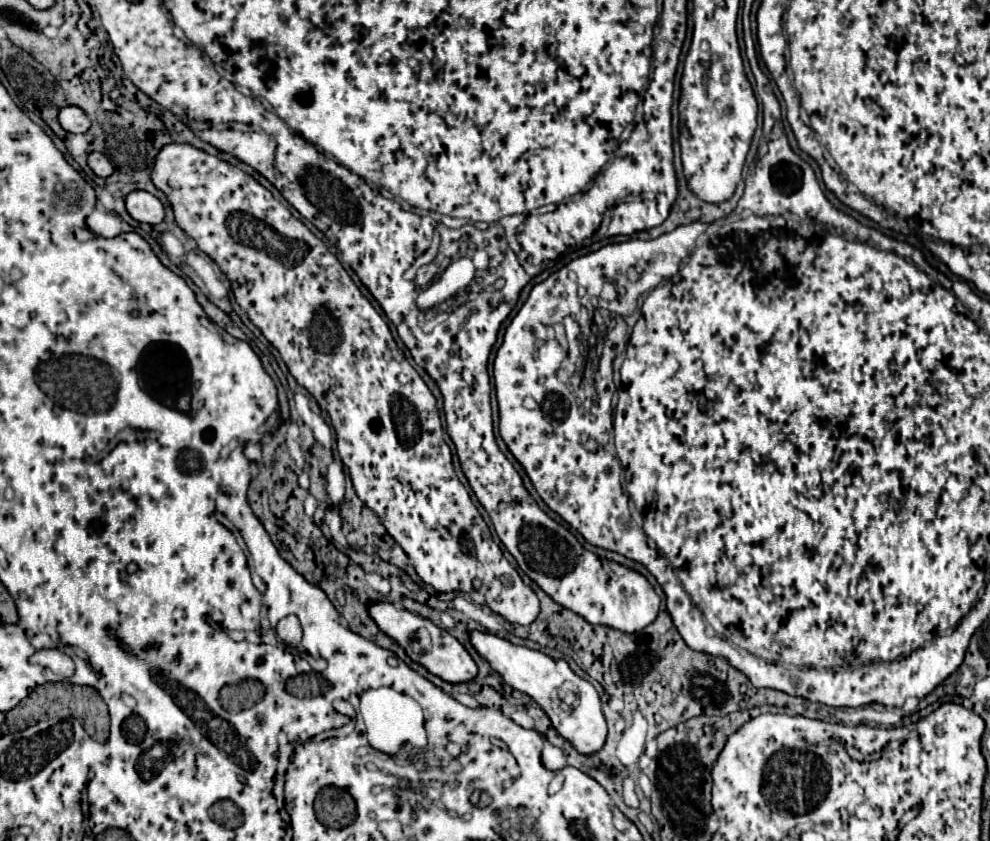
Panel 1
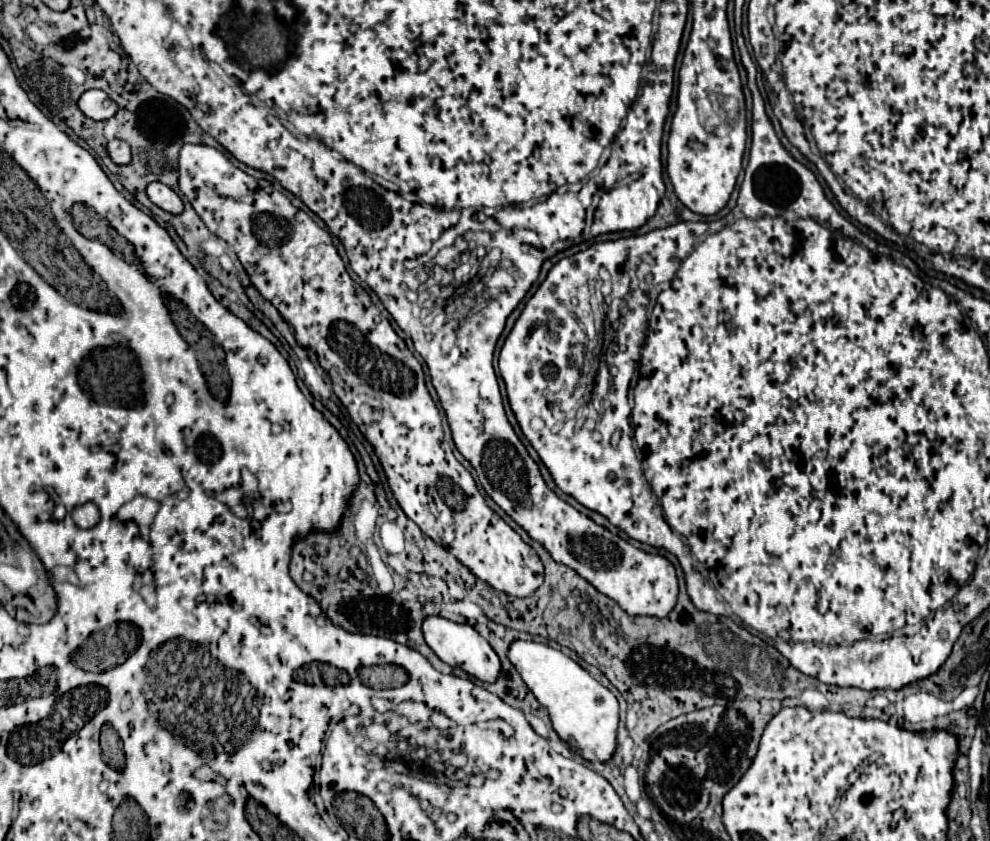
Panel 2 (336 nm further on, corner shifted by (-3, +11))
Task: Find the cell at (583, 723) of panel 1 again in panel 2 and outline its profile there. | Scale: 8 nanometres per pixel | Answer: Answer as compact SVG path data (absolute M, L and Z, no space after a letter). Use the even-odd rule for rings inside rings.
M517 640L509 648L509 660L521 674L537 702L549 712L553 730L569 748L589 762L607 762L615 752L619 704L617 698L595 678L589 676L577 662L547 644Z

